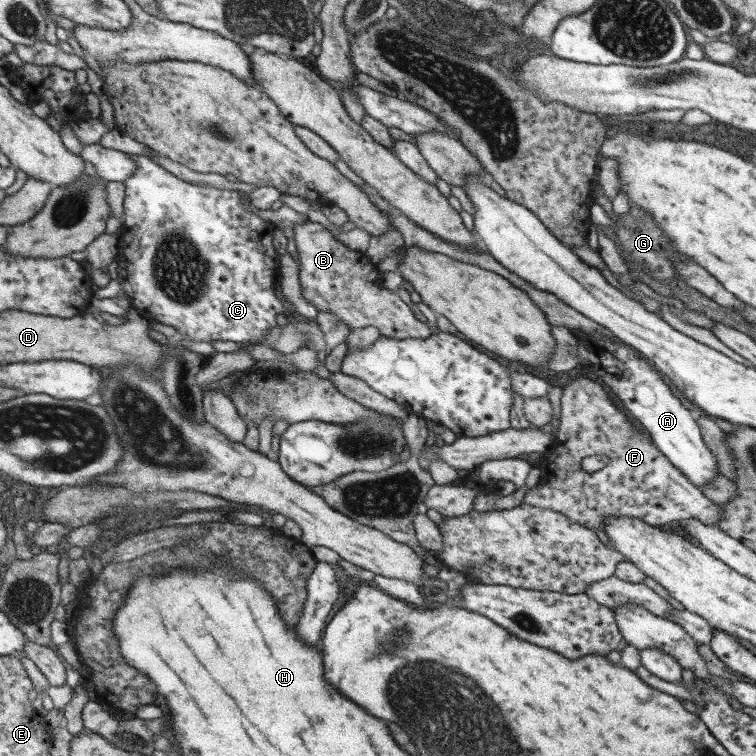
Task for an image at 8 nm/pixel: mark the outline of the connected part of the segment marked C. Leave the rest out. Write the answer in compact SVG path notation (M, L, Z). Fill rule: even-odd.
M127 155L135 161L135 170L131 172L131 176L127 176L123 180L124 199L123 199L123 225L118 234L117 241L117 281L121 284L123 291L130 300L131 308L135 309L149 321L155 320L156 323L173 326L177 330L177 337L182 340L193 340L193 342L236 342L245 344L259 344L265 334L269 332L269 328L275 326L275 318L277 314L284 312L282 301L278 297L275 284L276 276L279 274L280 264L278 255L273 247L273 230L275 227L269 221L263 221L257 214L249 212L243 206L243 198L248 201L248 195L241 191L233 191L231 189L222 189L209 185L194 185L184 180L179 180L170 172L167 172L155 164L151 159L145 156Z

